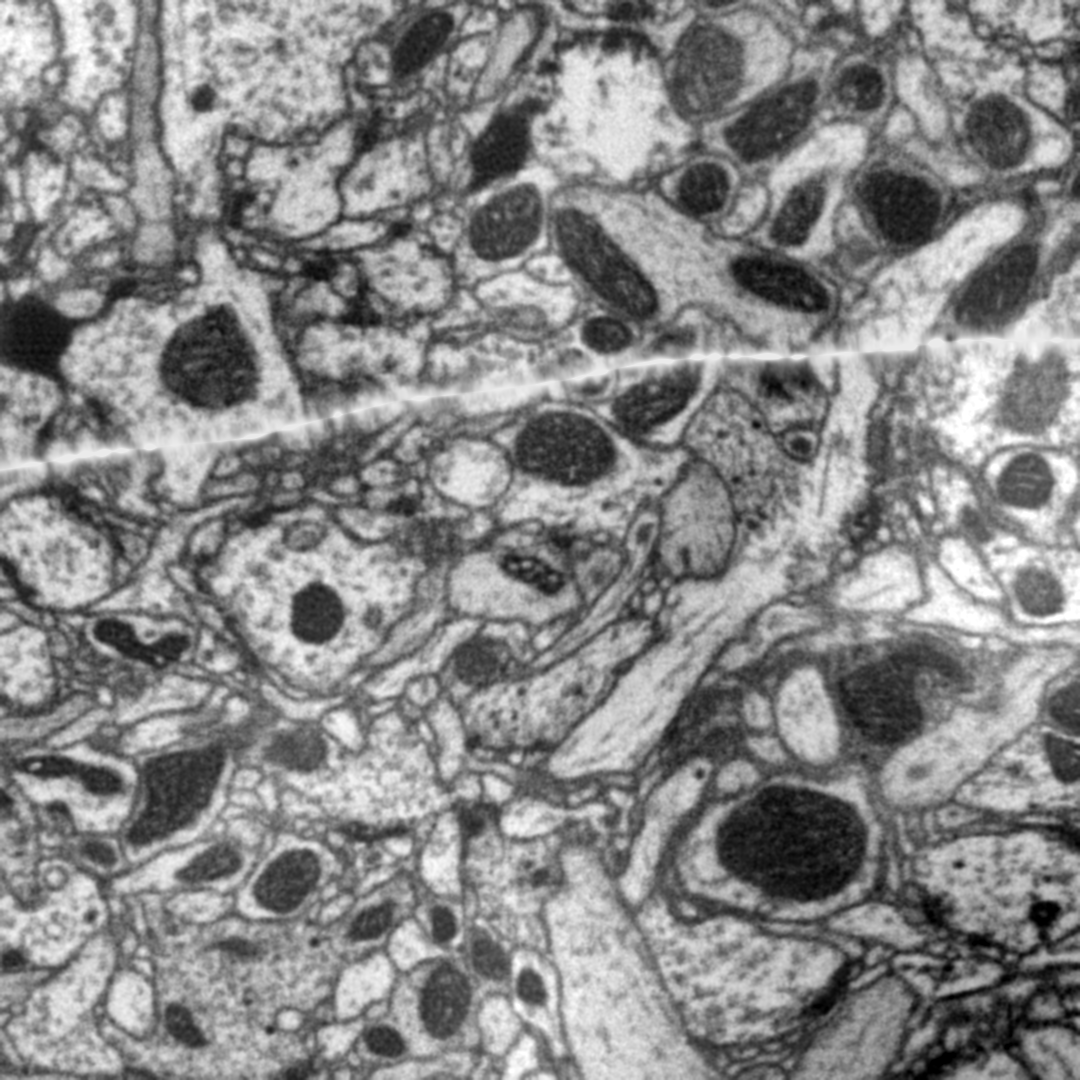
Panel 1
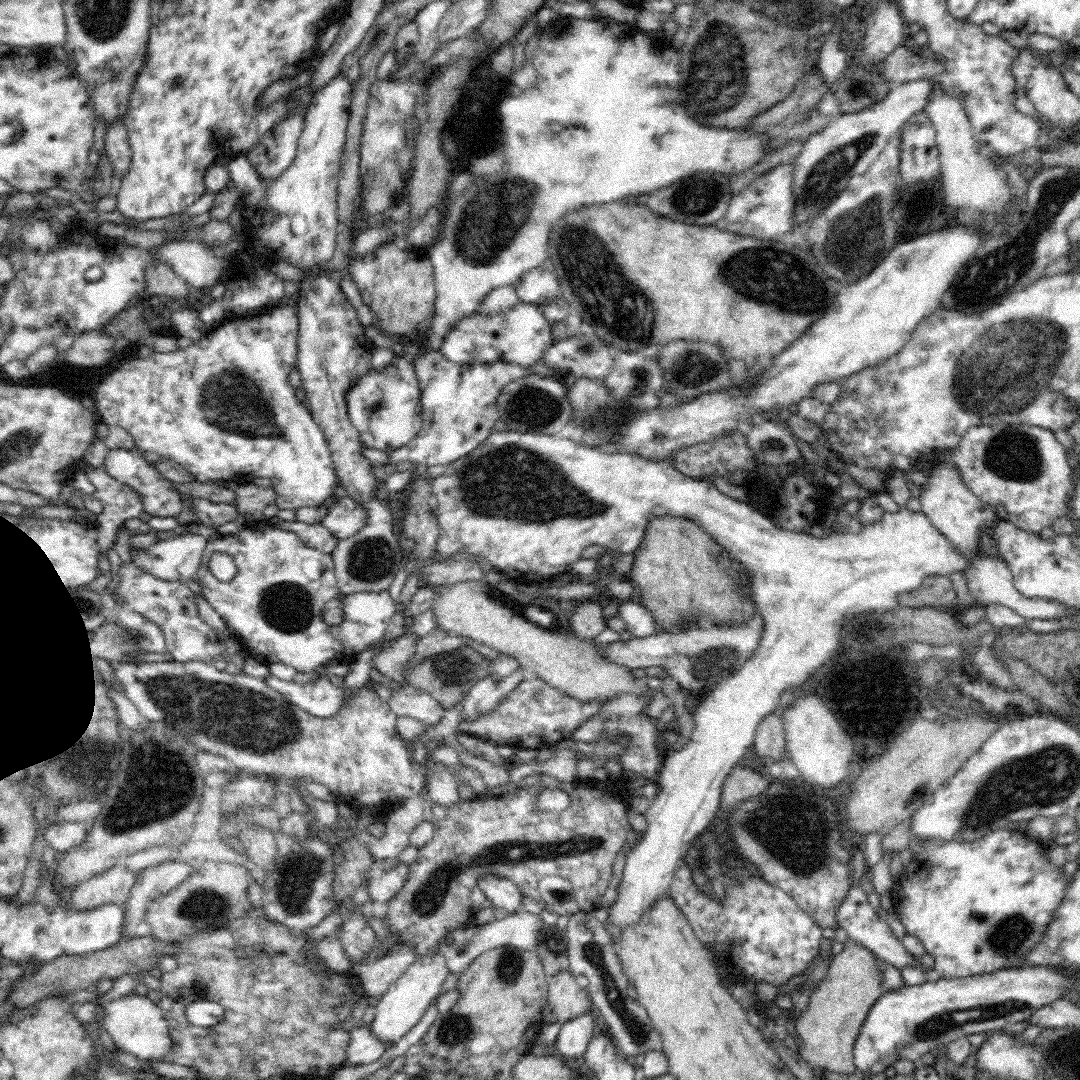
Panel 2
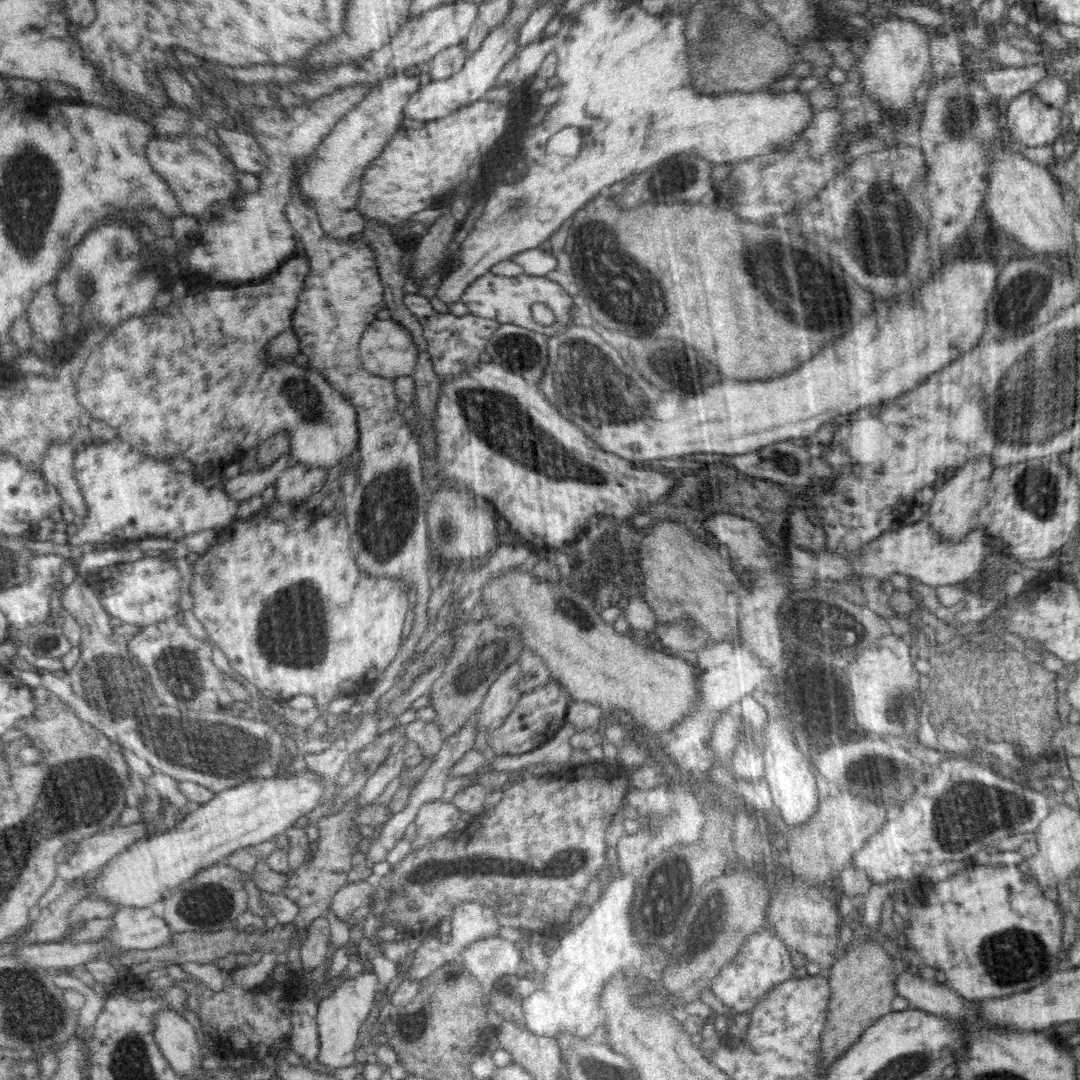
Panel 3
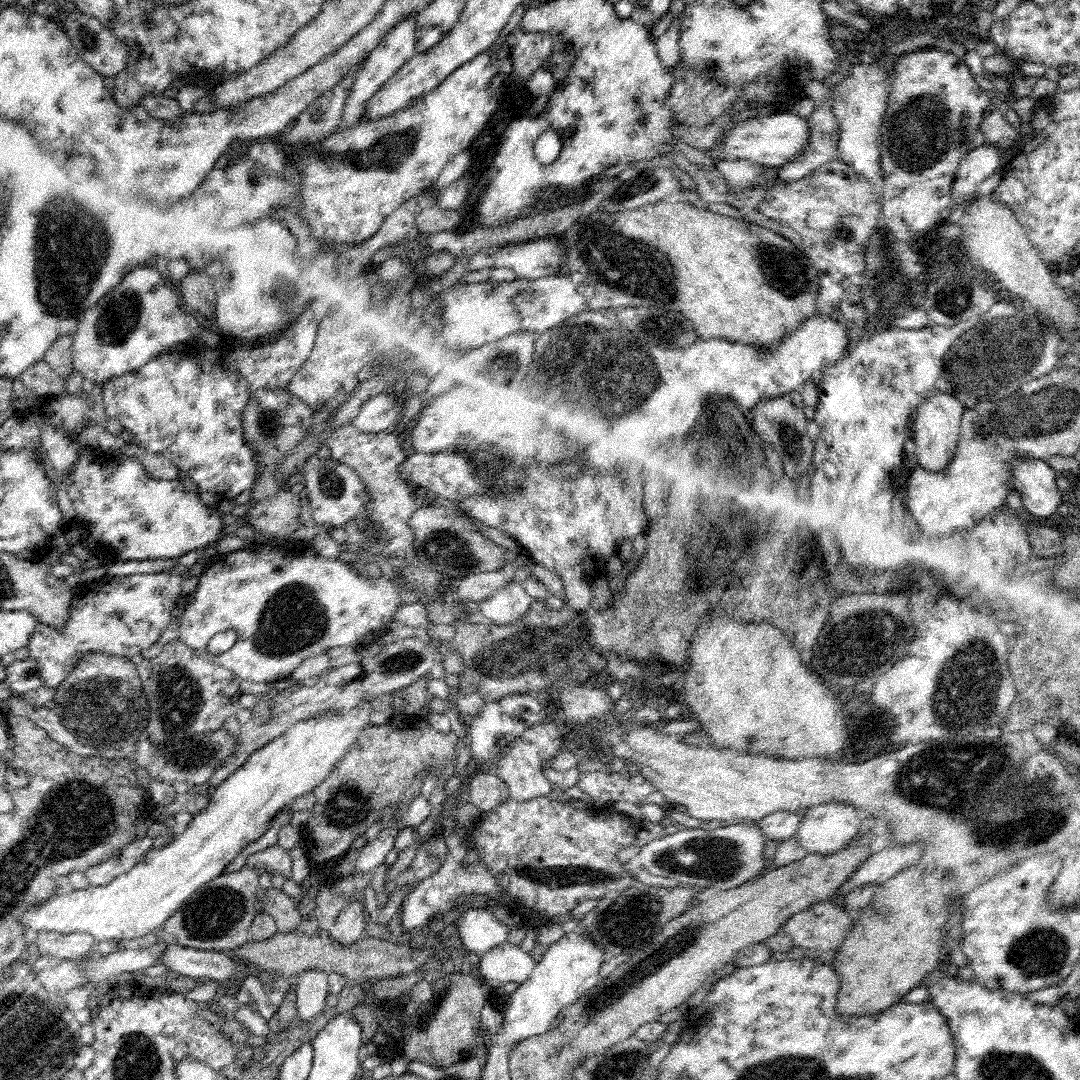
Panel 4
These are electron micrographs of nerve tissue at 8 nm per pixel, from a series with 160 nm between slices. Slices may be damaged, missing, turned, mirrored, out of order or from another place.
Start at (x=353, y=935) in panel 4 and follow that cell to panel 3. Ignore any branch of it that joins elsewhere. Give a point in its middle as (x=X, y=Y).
(x=346, y=902)

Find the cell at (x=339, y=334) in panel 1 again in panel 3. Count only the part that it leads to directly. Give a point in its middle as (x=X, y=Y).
(x=388, y=352)

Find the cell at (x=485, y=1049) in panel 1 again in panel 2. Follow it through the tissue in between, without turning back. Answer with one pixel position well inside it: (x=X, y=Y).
(x=568, y=1001)

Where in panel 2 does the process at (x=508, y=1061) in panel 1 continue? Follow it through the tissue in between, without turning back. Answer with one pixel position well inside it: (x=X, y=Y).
(x=574, y=1039)

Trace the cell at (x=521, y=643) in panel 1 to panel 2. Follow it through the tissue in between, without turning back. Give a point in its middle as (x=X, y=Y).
(x=431, y=646)

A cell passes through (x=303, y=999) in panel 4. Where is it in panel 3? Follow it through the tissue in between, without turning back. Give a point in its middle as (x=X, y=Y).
(x=313, y=953)

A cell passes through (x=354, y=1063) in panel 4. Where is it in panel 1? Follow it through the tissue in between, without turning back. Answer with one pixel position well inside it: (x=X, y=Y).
(x=361, y=983)

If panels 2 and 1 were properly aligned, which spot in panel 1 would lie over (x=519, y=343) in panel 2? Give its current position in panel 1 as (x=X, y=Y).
(x=531, y=323)

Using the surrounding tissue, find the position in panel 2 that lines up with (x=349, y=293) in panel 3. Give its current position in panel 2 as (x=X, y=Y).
(x=342, y=352)

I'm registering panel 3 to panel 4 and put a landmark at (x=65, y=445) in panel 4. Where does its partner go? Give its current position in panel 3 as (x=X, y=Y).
(x=51, y=432)

